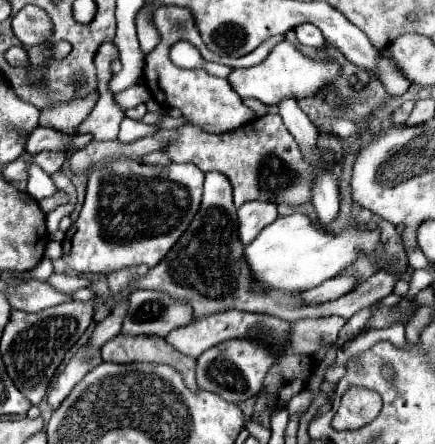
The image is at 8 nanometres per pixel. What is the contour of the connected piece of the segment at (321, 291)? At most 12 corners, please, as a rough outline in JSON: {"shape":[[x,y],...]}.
{"shape":[[337,276],[301,292],[301,302],[337,300],[355,288],[353,276]]}

